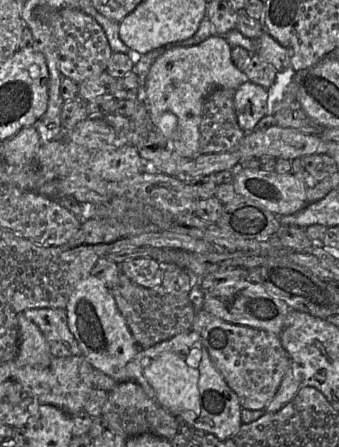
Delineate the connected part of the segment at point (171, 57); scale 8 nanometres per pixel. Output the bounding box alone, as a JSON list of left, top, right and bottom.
[145,35,248,158]

